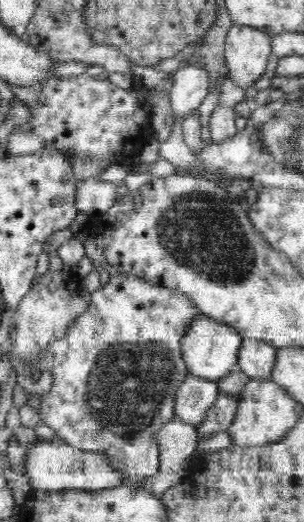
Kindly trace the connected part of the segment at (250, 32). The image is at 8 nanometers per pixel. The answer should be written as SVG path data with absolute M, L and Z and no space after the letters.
M233 24L225 37L228 76L253 91L252 84L266 68L271 38L258 27Z

